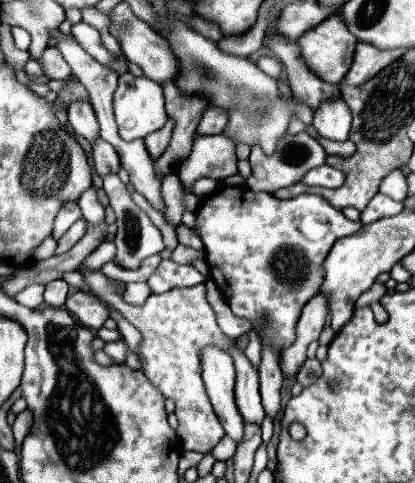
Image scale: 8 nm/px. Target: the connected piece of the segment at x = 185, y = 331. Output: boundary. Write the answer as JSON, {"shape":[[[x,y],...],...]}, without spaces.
{"shape":[[[100,270],[98,272],[84,272],[84,280],[88,286],[110,306],[114,306],[138,332],[142,332],[142,342],[136,348],[136,354],[142,362],[144,374],[150,382],[170,400],[176,404],[178,416],[178,438],[184,450],[194,450],[208,454],[226,434],[210,406],[204,382],[202,382],[202,368],[200,368],[200,352],[204,346],[218,346],[226,348],[232,340],[222,334],[216,324],[214,310],[206,300],[204,284],[196,284],[190,288],[172,288],[164,294],[152,294],[144,304],[132,306],[126,304],[116,286],[110,286],[106,280],[96,286],[96,278],[106,278]]]}

